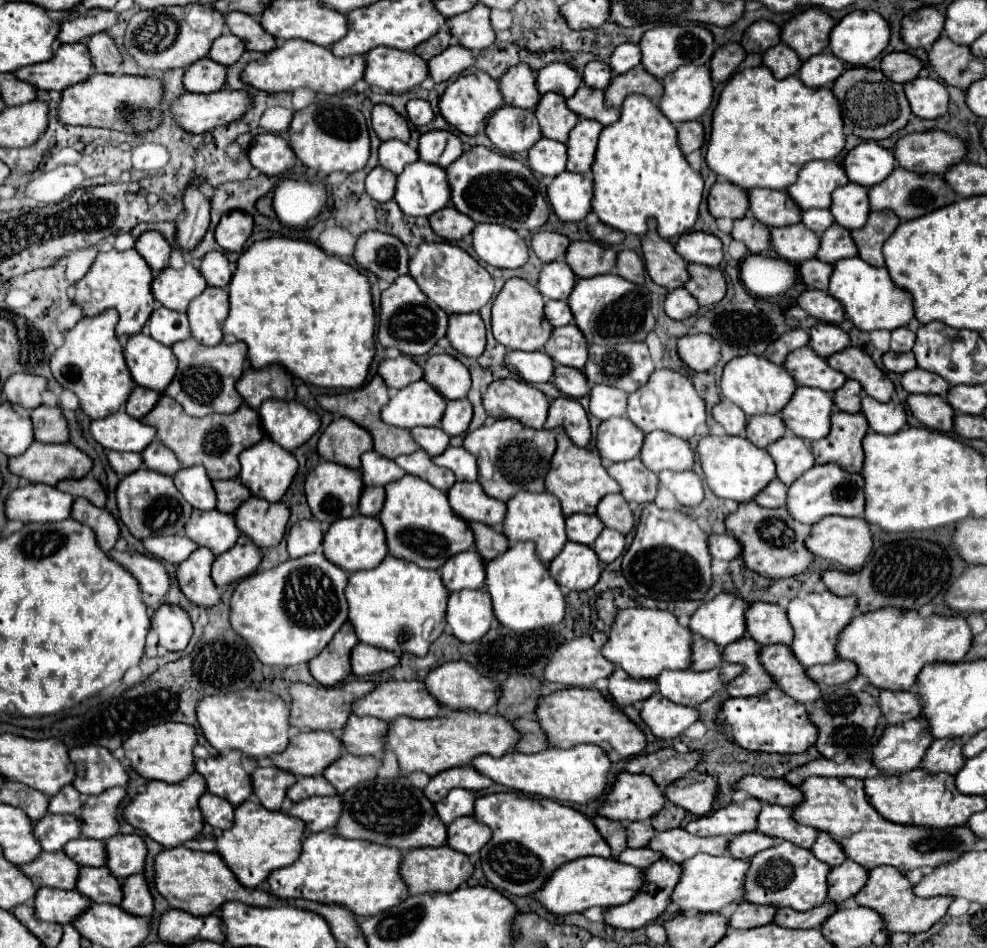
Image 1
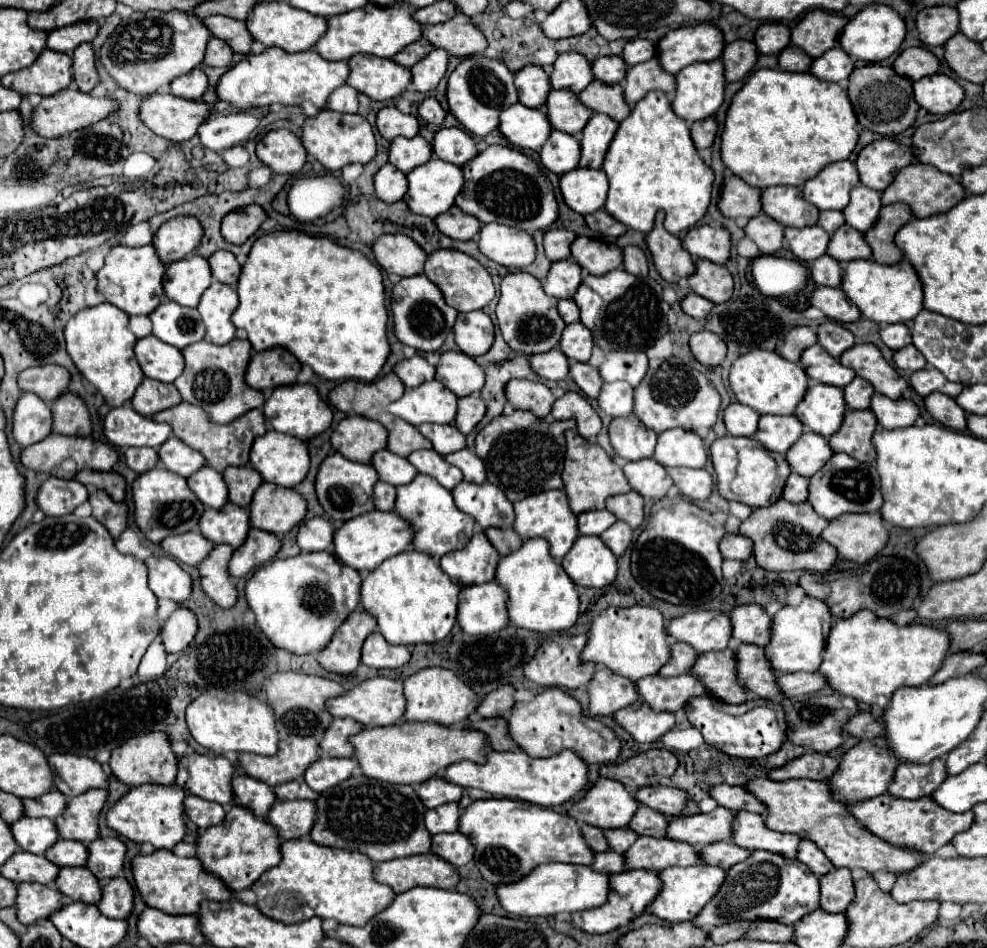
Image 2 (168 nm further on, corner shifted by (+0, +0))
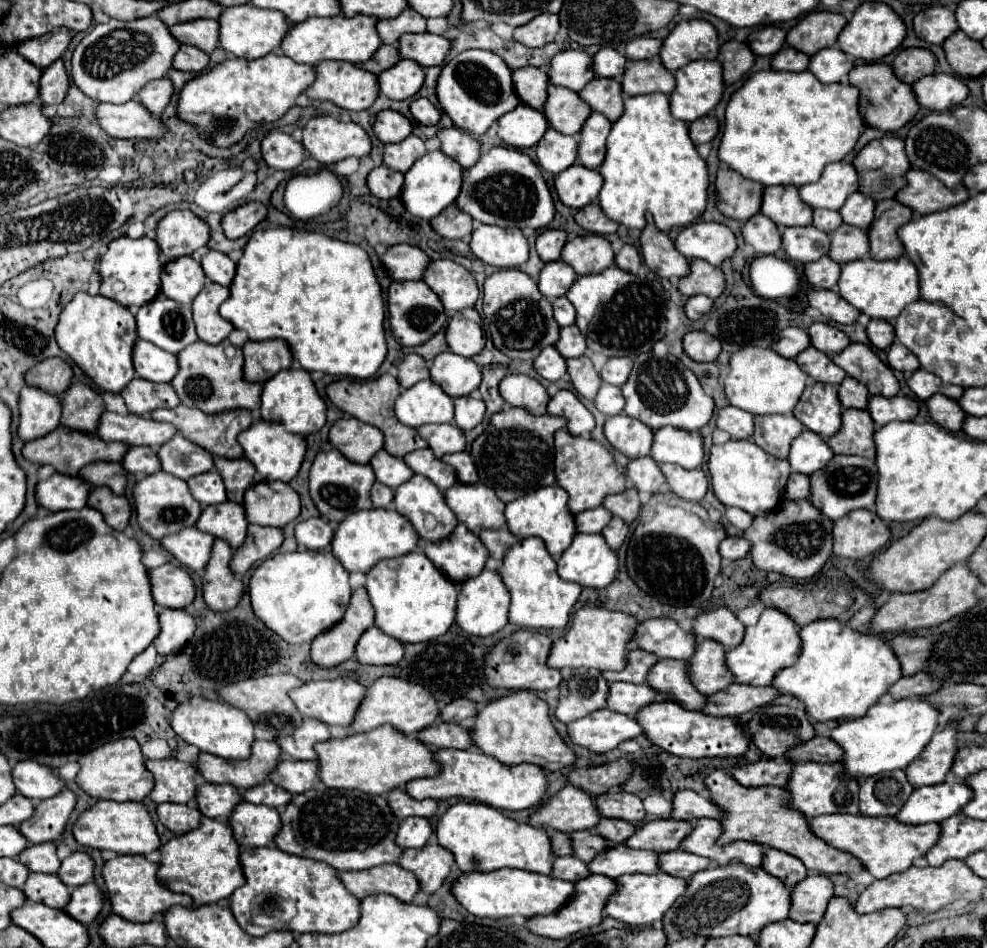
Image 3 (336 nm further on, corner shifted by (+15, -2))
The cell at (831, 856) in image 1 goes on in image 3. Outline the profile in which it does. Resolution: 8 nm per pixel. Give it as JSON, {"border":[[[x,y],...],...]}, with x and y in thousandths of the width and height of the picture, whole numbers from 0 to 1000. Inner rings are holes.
{"border":[[[785,895],[775,897],[773,916],[779,922],[795,928],[795,932],[801,937],[818,924],[818,916],[816,911],[812,911],[812,907],[807,907],[805,903],[799,903],[797,899],[787,899]]]}

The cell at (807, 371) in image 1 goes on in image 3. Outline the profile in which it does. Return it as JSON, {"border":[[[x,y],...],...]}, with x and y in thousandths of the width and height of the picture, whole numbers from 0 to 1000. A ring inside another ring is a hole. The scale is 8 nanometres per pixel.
{"border":[[[820,365],[816,371],[812,371],[805,382],[810,384],[810,388],[820,395],[824,401],[834,403],[834,405],[852,405],[856,399],[856,392],[844,384],[844,380],[830,371],[828,367]]]}

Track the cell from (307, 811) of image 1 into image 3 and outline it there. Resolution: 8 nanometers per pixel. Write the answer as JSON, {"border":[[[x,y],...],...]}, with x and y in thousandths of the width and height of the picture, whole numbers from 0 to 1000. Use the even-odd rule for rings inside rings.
{"border":[[[244,846],[236,854],[232,871],[244,892],[273,892],[281,882],[281,873],[285,873],[285,861],[279,852]]]}

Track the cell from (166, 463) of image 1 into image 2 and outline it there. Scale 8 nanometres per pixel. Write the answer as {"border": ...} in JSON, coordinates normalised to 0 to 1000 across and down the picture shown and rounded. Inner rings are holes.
{"border":[[[178,460],[170,462],[170,466],[166,466],[166,470],[162,470],[160,479],[162,479],[162,487],[168,496],[178,498],[186,504],[193,504],[199,496],[209,492],[209,483]]]}

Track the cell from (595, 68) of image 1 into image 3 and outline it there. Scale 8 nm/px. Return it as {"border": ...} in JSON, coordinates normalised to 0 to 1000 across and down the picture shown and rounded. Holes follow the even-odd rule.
{"border":[[[609,51],[601,59],[601,76],[609,82],[629,82],[633,74],[633,59],[621,51]]]}

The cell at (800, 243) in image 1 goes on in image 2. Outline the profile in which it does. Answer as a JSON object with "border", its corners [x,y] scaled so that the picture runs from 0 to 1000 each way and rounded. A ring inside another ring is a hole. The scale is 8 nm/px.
{"border":[[[817,238],[817,241],[796,241],[794,251],[800,259],[800,266],[813,276],[823,276],[837,268],[841,247],[833,238]]]}

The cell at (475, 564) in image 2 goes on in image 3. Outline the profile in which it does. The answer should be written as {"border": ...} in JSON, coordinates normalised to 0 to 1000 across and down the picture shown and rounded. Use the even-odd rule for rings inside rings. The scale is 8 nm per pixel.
{"border":[[[465,551],[453,570],[433,572],[431,586],[457,614],[469,614],[489,603],[495,582],[491,580],[485,565]]]}

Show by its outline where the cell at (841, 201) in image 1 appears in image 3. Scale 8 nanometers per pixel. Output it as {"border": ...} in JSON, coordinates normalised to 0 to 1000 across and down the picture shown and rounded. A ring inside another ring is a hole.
{"border":[[[864,203],[858,209],[858,213],[852,217],[850,226],[856,236],[878,243],[884,234],[884,222],[887,222],[887,213],[880,207],[874,207],[872,203]]]}

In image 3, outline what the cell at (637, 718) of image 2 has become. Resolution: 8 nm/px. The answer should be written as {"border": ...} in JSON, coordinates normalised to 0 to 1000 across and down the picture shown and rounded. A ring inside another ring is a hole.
{"border":[[[617,747],[603,749],[597,755],[579,762],[574,768],[583,785],[589,785],[603,793],[617,793],[633,781],[651,774],[651,768],[643,757],[621,751]]]}

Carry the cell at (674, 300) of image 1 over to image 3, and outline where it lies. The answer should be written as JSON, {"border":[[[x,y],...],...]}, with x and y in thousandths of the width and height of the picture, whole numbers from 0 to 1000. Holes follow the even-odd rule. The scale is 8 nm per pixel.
{"border":[[[700,312],[700,314],[696,314],[692,325],[694,325],[696,335],[708,338],[710,333],[714,333],[720,327],[720,323],[722,323],[722,316],[718,316],[716,312]]]}

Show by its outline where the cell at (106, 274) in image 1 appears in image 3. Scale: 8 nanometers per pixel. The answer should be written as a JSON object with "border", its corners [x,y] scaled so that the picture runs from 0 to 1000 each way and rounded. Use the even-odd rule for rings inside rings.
{"border":[[[123,249],[114,253],[108,259],[108,266],[100,270],[100,291],[102,291],[102,304],[100,310],[106,314],[112,314],[121,319],[123,323],[143,323],[155,316],[161,310],[161,289],[163,289],[163,276],[161,276],[161,262],[159,255],[153,251],[129,251]]]}

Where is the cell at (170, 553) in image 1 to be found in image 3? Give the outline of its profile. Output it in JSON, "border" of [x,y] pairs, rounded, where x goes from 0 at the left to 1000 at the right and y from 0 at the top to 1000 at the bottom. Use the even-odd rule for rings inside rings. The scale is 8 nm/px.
{"border":[[[187,557],[175,565],[167,565],[163,576],[187,599],[204,603],[212,591],[216,565],[202,561],[200,557]]]}

